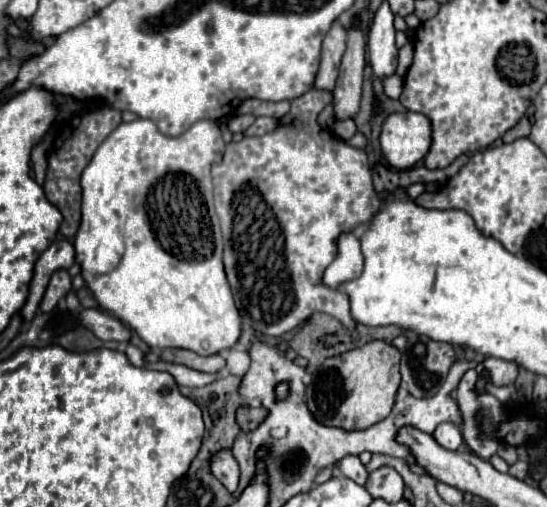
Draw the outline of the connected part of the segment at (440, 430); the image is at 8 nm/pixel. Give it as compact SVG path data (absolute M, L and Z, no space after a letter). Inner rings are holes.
M451 422L439 424L433 432L433 438L445 450L457 450L461 446L461 432L459 432L457 424L451 424Z

